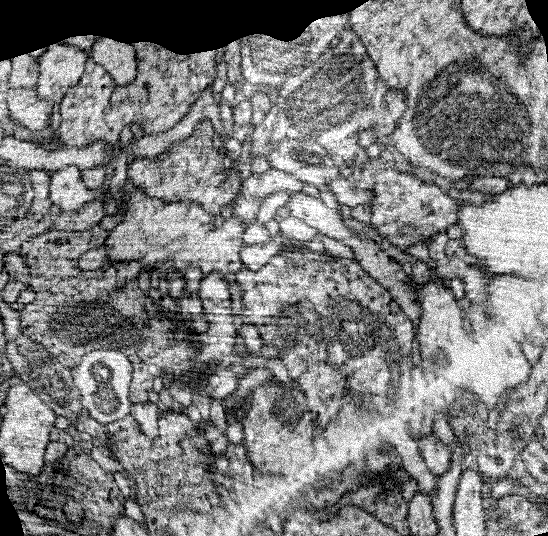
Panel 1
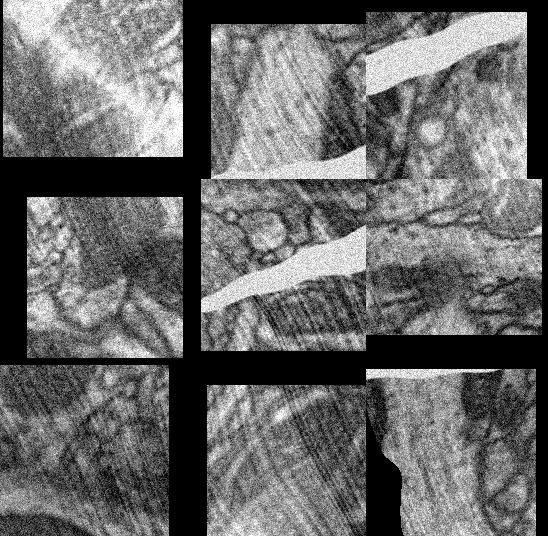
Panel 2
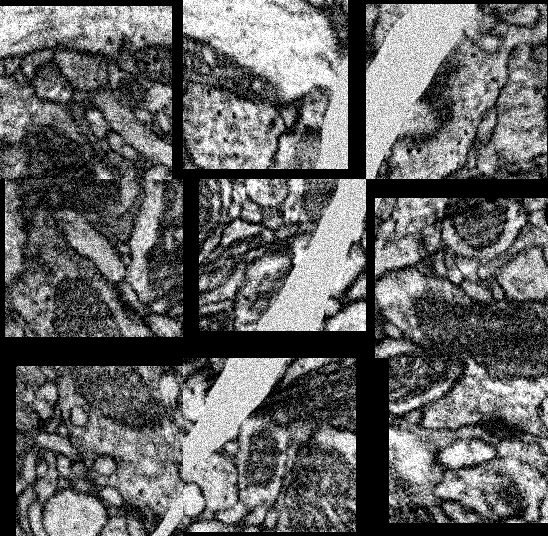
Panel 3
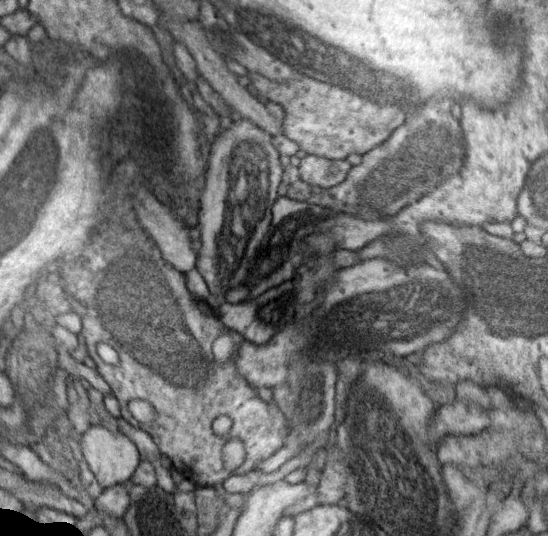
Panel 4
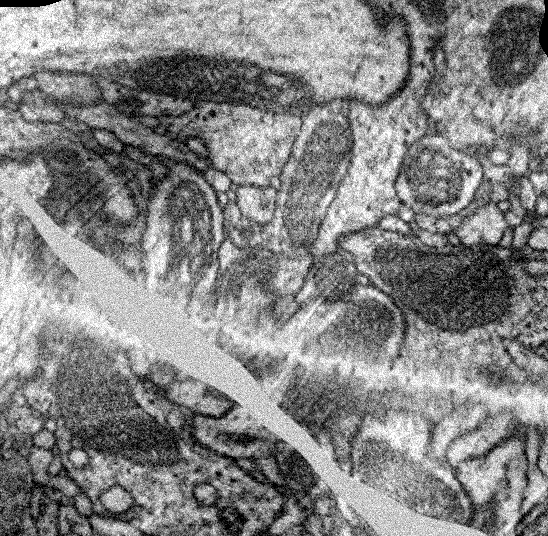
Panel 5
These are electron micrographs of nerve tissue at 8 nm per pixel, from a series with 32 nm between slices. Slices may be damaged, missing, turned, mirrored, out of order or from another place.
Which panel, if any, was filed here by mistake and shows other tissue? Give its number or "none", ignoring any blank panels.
1

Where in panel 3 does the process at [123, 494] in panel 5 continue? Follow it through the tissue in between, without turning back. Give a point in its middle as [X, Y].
[106, 466]

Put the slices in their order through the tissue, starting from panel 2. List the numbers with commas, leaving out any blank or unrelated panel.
2, 3, 4, 5

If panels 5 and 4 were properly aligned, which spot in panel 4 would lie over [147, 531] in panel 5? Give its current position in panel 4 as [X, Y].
[164, 451]

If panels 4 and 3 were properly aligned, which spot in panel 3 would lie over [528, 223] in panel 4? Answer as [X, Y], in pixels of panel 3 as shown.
[458, 257]

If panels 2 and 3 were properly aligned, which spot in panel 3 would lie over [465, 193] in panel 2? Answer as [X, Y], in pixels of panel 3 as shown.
[499, 156]

